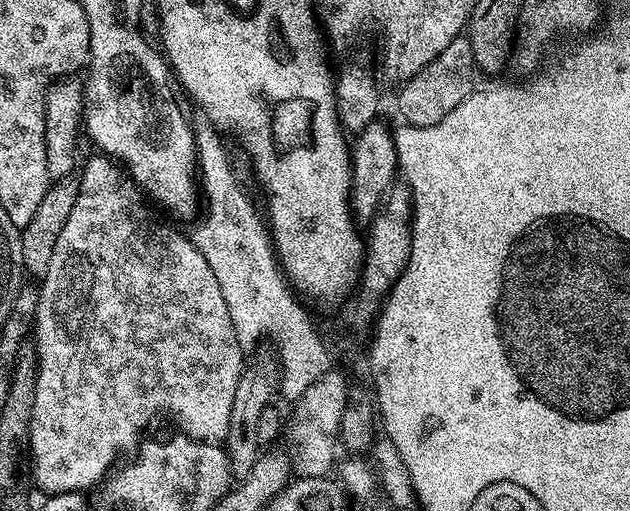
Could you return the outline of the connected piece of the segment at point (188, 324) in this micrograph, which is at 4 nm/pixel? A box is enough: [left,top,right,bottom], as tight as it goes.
[29,155,245,495]

